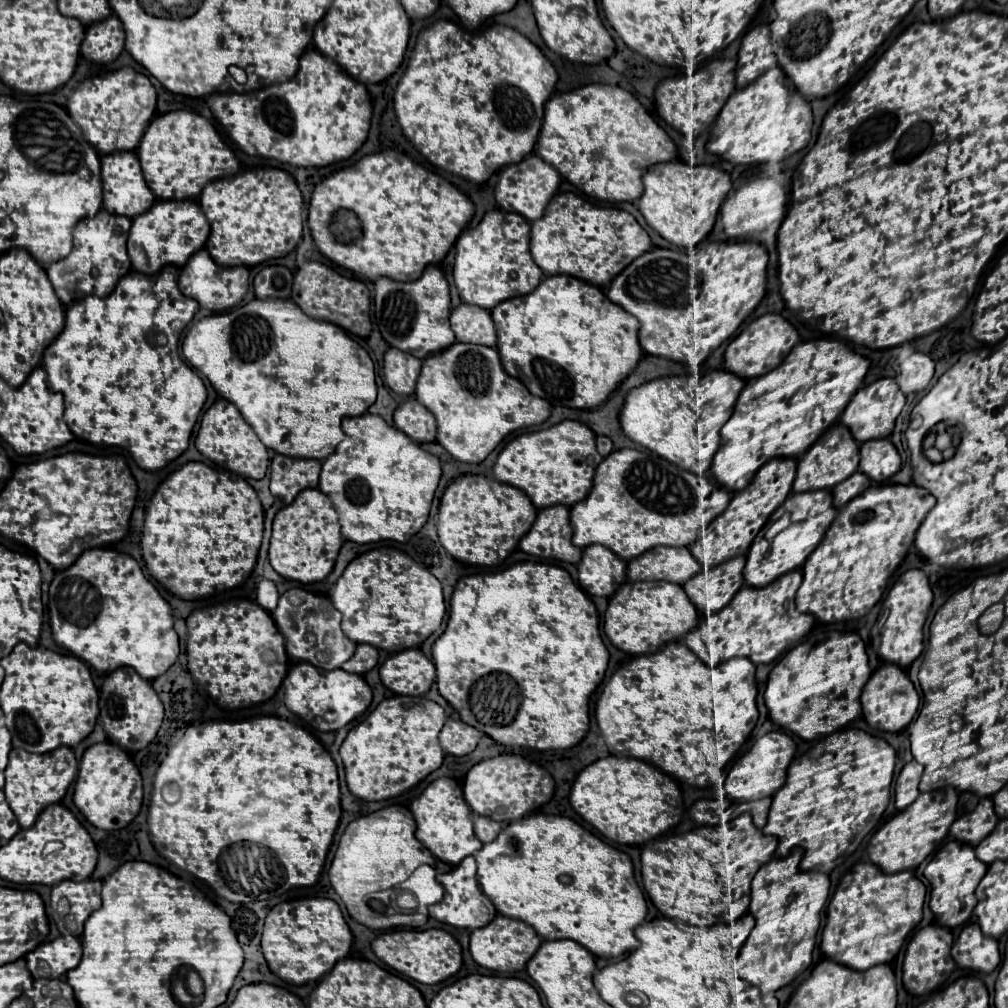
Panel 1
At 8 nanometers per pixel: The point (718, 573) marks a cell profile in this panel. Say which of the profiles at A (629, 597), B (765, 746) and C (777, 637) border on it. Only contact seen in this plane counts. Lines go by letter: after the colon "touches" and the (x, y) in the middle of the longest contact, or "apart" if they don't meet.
A: touches (690, 600)
B: apart
C: touches (726, 604)

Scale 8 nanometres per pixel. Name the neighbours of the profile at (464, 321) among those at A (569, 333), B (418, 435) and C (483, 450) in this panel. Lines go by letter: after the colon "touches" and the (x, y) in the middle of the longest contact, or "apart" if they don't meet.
A: touches (494, 327)
B: apart
C: touches (476, 343)

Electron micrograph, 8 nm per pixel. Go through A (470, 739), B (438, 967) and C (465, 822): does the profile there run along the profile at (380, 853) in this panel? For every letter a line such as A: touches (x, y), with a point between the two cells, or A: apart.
A: apart
B: touches (399, 928)
C: touches (416, 836)

